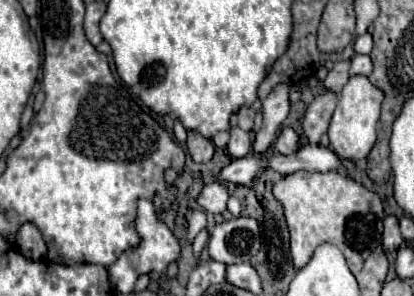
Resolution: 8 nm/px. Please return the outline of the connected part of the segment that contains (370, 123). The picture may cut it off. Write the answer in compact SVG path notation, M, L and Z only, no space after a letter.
M351 76L349 82L341 90L339 104L333 112L333 120L329 126L329 140L331 140L331 150L337 152L339 158L343 160L363 160L371 152L375 138L377 138L377 122L379 122L379 110L381 110L383 94L377 86L369 82L367 76Z

